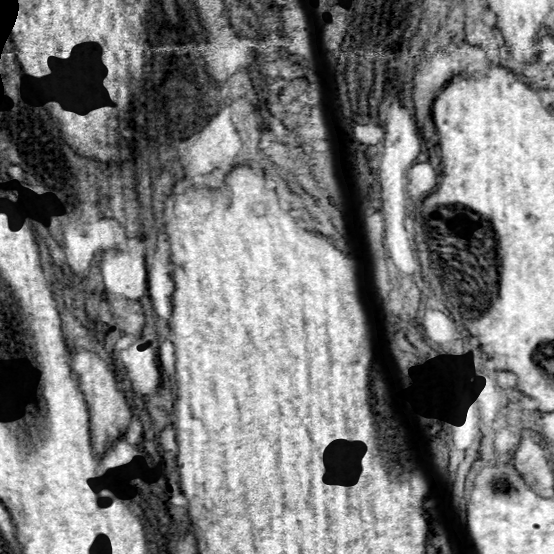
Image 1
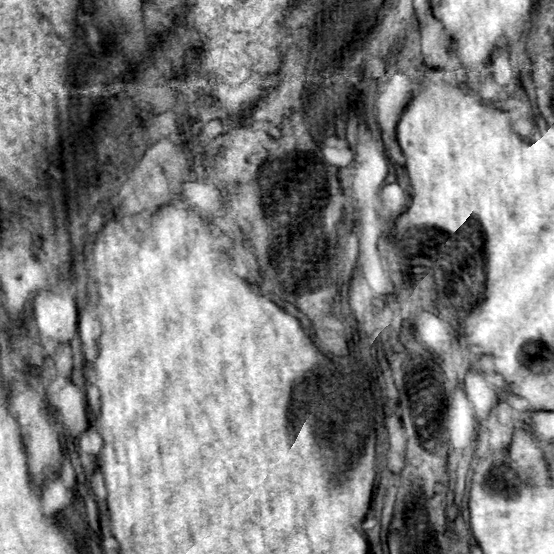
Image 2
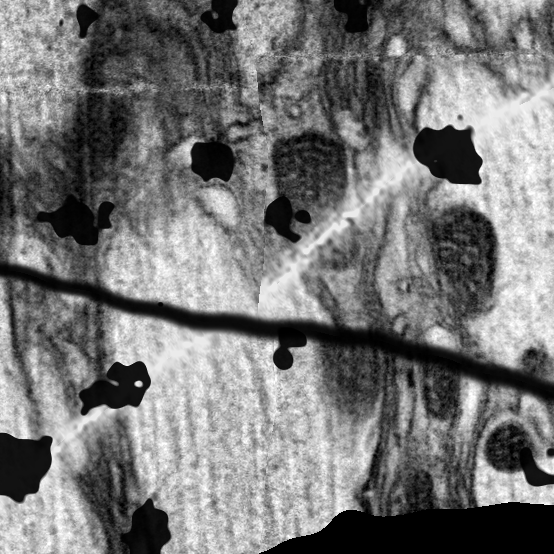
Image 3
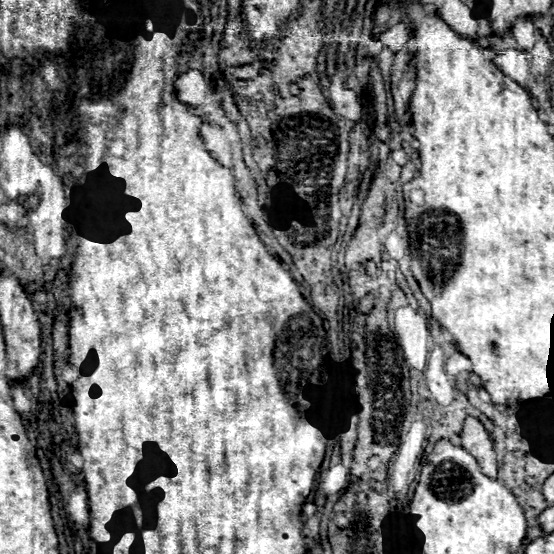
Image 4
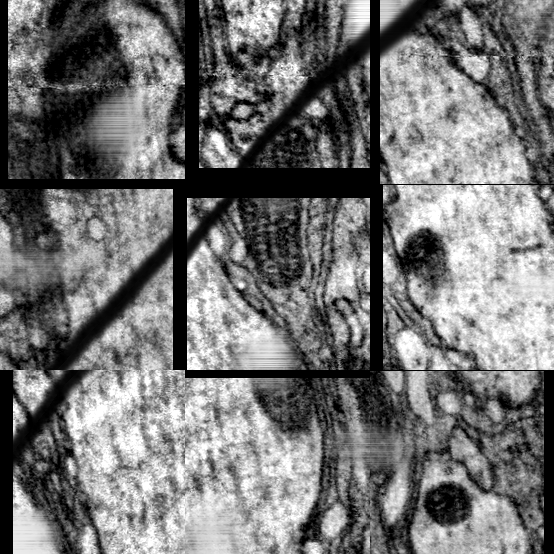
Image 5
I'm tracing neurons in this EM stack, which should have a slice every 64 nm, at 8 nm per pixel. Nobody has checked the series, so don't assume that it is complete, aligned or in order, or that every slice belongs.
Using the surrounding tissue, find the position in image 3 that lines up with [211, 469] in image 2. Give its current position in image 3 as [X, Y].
[239, 433]

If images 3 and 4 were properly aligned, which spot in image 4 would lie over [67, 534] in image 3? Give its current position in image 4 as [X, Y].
[7, 484]

